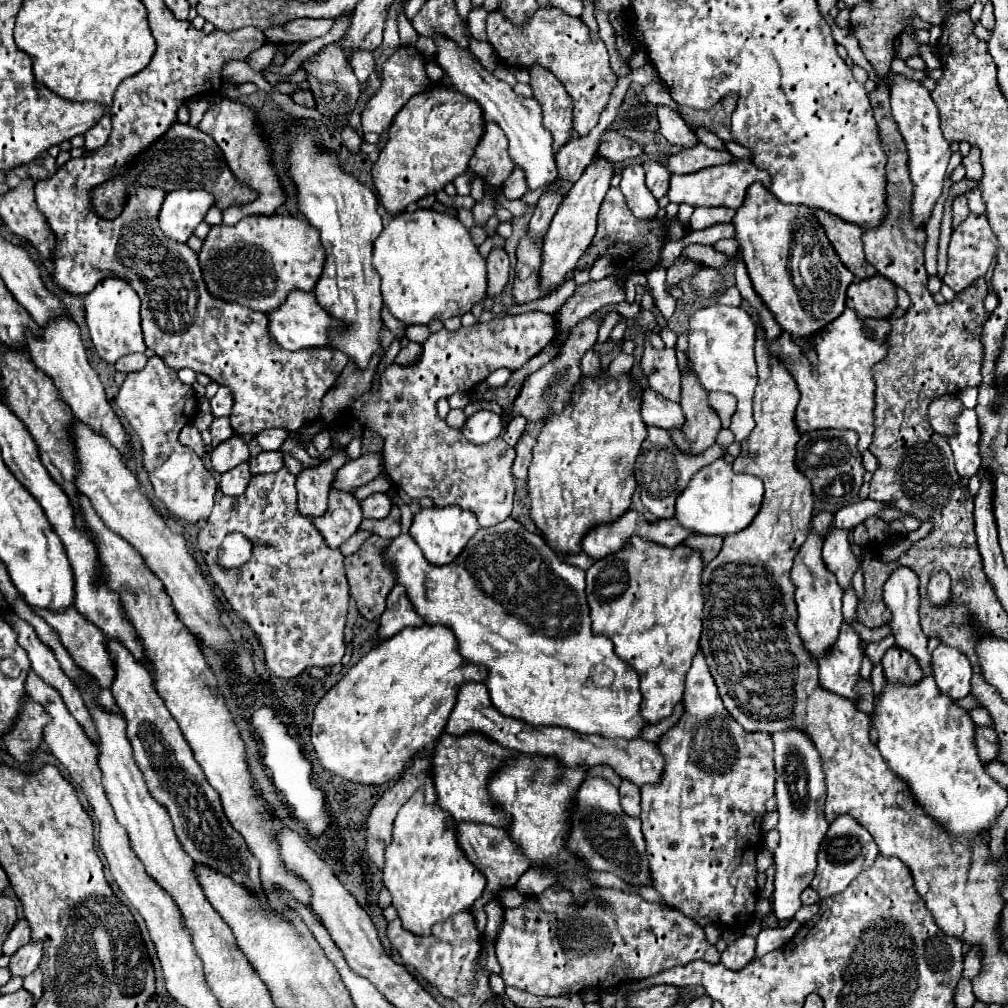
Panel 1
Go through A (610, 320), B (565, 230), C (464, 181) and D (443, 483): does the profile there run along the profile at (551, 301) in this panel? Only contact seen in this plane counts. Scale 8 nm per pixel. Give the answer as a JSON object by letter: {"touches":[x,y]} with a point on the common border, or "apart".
{"A":"apart","B":{"touches":[556,288]},"C":"apart","D":{"touches":[523,312]}}

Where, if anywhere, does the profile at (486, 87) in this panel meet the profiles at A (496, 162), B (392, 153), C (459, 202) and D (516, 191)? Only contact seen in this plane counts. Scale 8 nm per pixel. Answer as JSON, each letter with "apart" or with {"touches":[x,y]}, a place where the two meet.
{"A":{"touches":[506,139]},"B":{"touches":[469,98]},"C":"apart","D":{"touches":[523,176]}}

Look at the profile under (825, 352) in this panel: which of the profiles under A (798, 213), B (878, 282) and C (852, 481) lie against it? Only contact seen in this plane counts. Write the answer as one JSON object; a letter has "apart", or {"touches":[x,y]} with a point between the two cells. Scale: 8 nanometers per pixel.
{"A":{"touches":[816,330]},"B":{"touches":[865,318]},"C":{"touches":[843,429]}}

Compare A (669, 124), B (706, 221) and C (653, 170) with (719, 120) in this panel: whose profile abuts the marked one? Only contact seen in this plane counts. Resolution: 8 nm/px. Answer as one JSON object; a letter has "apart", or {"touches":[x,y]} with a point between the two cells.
{"A":{"touches":[685,121]},"B":"apart","C":"apart"}

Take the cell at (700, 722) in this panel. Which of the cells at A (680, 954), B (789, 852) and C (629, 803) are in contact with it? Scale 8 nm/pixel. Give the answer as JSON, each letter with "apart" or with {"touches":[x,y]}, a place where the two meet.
{"A":{"touches":[684,915]},"B":{"touches":[774,764]},"C":{"touches":[640,802]}}

